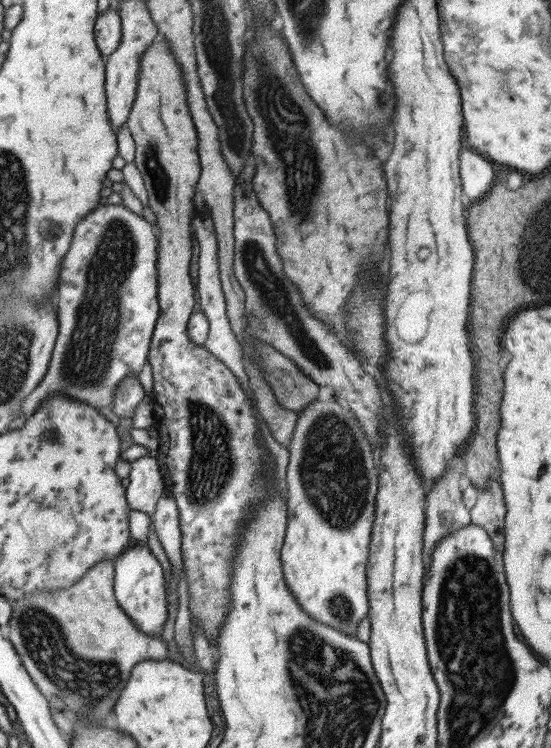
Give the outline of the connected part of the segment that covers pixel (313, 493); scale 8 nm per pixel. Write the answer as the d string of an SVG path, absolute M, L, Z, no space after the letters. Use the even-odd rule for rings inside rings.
M315 398L297 412L287 450L287 526L280 549L285 586L305 615L356 637L357 624L369 613L365 564L379 476L371 444L349 408Z

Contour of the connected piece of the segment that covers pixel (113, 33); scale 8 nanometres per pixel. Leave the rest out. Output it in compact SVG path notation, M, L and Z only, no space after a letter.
M108 7L101 14L96 14L92 32L97 49L99 49L102 59L106 61L106 57L121 41L118 12Z

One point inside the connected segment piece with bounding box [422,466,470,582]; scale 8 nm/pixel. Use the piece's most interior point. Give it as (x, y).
(445, 513)

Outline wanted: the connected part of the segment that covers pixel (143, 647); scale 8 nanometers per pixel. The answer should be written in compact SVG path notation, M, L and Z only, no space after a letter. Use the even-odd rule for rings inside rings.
M103 560L69 588L17 600L11 603L12 614L4 633L39 692L46 699L59 696L59 700L51 701L62 705L64 714L77 716L93 726L105 722L135 664L169 658L160 637L139 631L118 606L113 596L113 579L113 561Z

